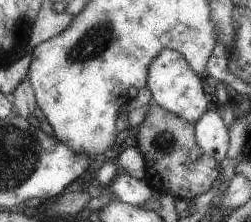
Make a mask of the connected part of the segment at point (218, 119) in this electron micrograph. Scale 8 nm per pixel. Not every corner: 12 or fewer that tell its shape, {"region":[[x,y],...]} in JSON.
{"region":[[218,106],[196,123],[198,143],[222,163],[231,146]]}

